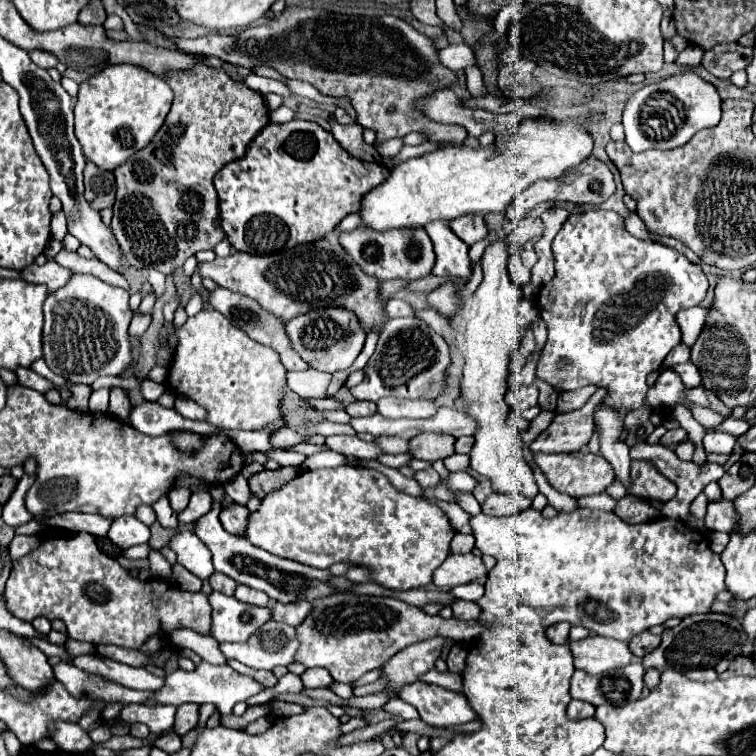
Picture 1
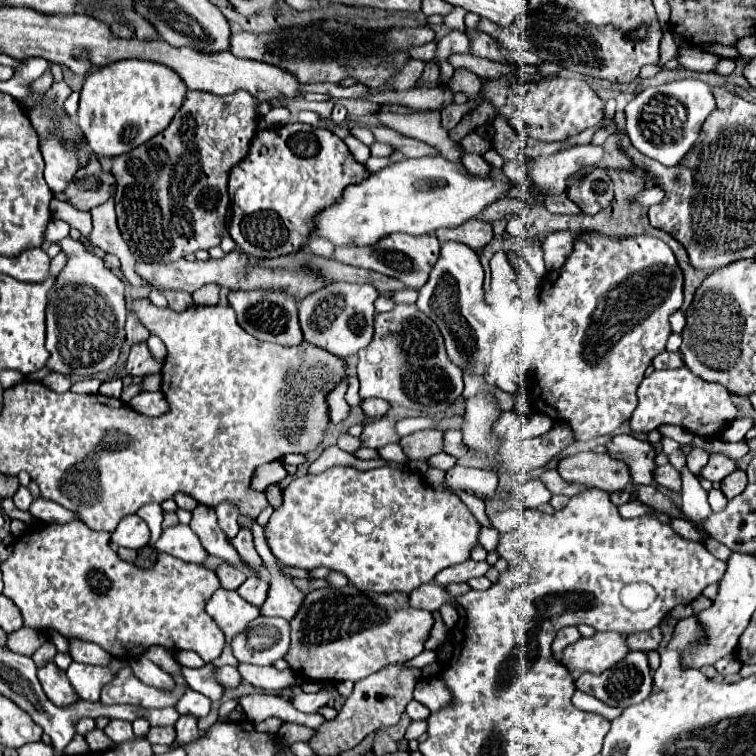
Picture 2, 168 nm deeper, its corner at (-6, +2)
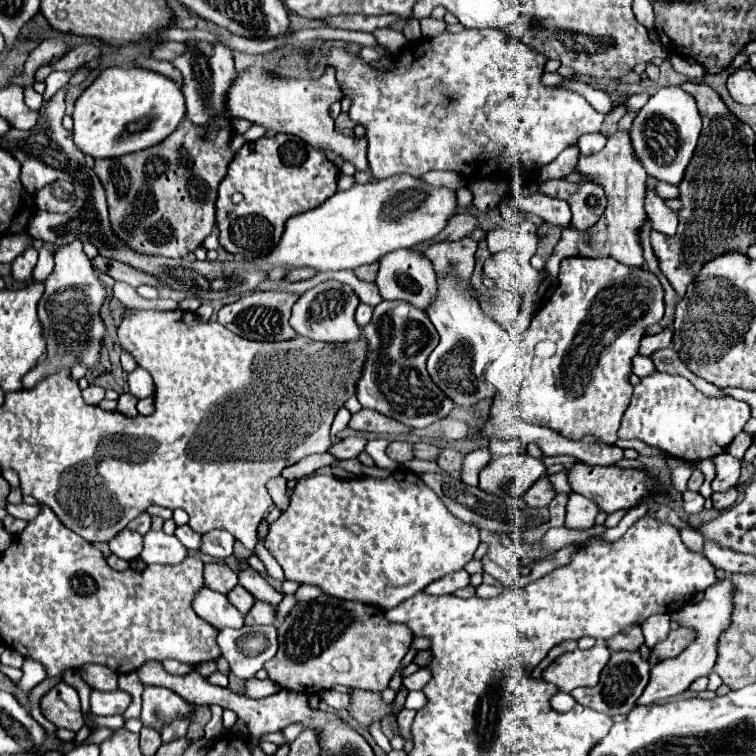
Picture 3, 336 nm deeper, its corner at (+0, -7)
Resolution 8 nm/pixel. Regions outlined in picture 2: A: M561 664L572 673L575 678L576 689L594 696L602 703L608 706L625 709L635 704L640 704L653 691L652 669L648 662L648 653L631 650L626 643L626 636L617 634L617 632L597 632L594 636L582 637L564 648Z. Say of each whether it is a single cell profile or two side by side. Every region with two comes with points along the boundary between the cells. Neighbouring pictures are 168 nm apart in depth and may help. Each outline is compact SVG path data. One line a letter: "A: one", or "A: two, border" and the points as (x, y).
A: two, border (630, 649), (623, 657), (601, 673), (585, 671), (575, 678)

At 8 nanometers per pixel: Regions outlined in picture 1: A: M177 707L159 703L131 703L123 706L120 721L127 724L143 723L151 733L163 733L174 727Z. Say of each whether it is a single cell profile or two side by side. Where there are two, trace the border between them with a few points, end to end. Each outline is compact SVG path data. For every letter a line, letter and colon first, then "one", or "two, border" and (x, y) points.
A: one

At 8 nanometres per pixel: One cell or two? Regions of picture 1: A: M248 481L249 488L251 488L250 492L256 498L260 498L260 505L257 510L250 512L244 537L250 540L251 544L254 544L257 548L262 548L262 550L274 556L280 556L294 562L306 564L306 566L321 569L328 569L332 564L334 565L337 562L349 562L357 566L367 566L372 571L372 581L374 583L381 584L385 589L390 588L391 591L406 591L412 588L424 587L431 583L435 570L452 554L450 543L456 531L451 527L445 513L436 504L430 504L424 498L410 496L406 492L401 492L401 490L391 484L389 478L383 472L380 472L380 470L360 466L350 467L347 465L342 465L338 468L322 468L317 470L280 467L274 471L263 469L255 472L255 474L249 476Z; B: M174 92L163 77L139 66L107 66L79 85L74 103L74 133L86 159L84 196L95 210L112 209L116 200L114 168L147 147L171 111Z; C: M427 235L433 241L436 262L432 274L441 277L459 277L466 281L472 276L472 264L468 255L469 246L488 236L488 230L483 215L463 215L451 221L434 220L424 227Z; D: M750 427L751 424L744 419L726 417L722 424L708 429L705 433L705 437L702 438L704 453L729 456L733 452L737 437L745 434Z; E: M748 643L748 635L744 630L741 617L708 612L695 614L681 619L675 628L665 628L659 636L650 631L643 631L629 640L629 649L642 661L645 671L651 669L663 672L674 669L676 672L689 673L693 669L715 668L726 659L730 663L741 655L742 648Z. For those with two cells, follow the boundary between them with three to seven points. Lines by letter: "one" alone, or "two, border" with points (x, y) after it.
A: two, border (299, 469), (297, 474), (281, 487), (269, 491), (260, 499)
B: two, border (86, 161), (99, 167), (112, 171)
C: two, border (450, 221), (450, 229), (464, 243), (469, 245)
D: two, border (707, 431), (725, 431), (731, 433), (736, 438)
E: two, border (660, 636), (658, 644), (640, 659)

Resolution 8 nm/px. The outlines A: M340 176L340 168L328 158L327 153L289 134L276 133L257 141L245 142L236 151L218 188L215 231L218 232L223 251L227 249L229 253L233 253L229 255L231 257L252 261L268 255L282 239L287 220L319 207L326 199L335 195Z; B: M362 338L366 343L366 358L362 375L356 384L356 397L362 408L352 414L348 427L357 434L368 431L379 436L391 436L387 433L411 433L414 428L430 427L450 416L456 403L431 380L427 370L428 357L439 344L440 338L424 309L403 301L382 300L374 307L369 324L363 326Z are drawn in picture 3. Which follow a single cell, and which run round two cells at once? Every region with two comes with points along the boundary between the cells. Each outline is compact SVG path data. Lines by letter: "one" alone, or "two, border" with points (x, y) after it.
A: one
B: two, border (362, 408), (372, 408), (379, 413), (391, 416), (406, 424), (411, 430)

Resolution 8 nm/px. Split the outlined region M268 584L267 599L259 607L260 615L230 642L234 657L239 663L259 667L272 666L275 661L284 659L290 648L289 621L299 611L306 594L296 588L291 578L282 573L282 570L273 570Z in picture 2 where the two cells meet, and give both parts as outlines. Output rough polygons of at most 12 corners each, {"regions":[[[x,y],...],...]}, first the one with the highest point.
{"regions":[[[273,570],[260,615],[290,621],[306,594]],[[259,615],[230,646],[239,663],[272,666],[290,648],[286,618]]]}

